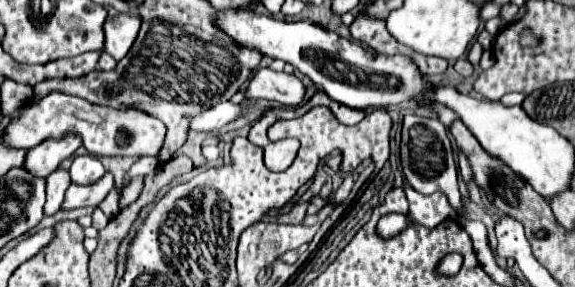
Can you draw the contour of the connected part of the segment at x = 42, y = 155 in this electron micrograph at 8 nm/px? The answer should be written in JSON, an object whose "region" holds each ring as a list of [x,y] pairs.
{"region":[[[72,132],[60,138],[48,138],[42,144],[28,150],[24,166],[28,166],[30,172],[36,172],[38,176],[48,176],[54,168],[60,166],[64,158],[72,156],[80,146],[82,138]]]}

